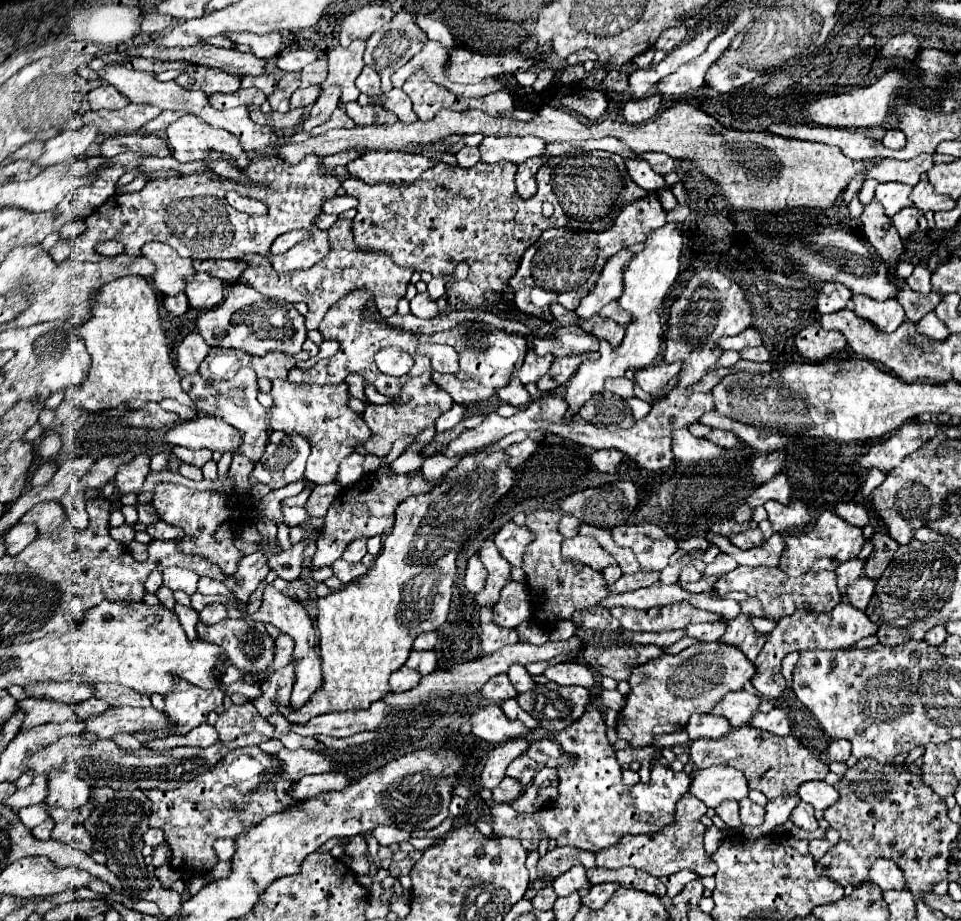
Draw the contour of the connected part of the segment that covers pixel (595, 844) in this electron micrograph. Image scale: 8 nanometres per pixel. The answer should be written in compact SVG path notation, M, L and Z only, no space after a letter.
M592 693L590 701L584 709L584 715L576 719L576 723L568 725L564 731L556 733L556 743L566 753L576 755L576 761L558 767L558 799L552 807L542 807L534 815L518 813L512 805L494 805L494 833L512 835L522 841L524 849L538 849L538 841L542 835L556 839L558 847L572 845L584 851L598 853L616 845L622 835L636 833L660 833L666 825L674 821L674 805L688 791L690 777L680 771L672 771L660 763L654 763L650 769L650 781L628 787L622 783L620 765L616 755L606 739L606 723L598 703L598 697Z

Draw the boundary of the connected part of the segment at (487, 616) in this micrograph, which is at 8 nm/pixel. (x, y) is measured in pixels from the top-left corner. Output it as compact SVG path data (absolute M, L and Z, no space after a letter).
M486 605L480 609L480 627L482 627L482 649L486 655L518 641L518 633L514 629L504 629L494 623L494 605Z

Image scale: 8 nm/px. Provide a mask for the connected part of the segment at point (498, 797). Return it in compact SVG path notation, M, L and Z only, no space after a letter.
M504 777L502 783L492 789L492 801L494 801L494 803L510 803L510 801L514 801L520 793L522 793L520 783L518 783L516 779L512 779L512 777Z

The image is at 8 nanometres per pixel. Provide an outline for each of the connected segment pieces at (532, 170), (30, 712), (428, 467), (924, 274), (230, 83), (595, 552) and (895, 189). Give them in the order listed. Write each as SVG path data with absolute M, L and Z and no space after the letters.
M526 159L522 165L518 165L516 173L516 191L522 199L530 199L532 193L536 193L536 171L546 163L546 159Z
M24 699L18 703L16 711L24 713L24 721L20 731L44 725L44 723L64 723L64 721L76 721L76 713L72 711L70 705L66 703L56 703L56 701L34 701L34 699Z
M468 452L457 454L453 458L449 458L442 454L437 454L427 458L421 469L426 481L434 481L446 476L446 473L455 467L461 458L468 455Z
M916 265L914 267L914 273L906 279L908 287L916 293L922 293L922 295L928 295L932 291L932 285L930 285L930 271L926 267L920 267Z
M198 65L194 73L190 73L190 85L202 89L206 95L212 93L234 93L240 87L242 77L240 75L230 75L222 69L212 69Z
M576 535L572 539L566 539L562 543L562 559L566 561L576 561L582 565L590 565L596 571L606 569L608 565L614 563L612 555L608 555L592 537L582 537Z
M880 183L876 187L876 197L882 201L882 205L886 209L886 215L892 217L900 209L912 205L910 191L912 191L912 187L902 185L902 183Z

